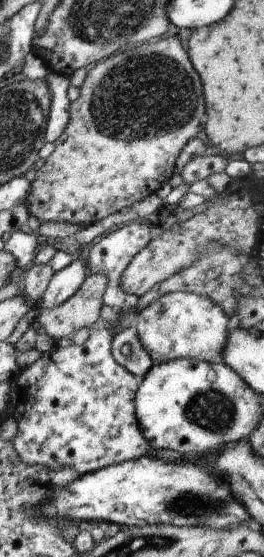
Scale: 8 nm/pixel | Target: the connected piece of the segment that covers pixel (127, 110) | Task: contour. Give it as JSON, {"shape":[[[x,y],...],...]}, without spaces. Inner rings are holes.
{"shape":[[[173,34],[163,37],[152,43],[142,43],[123,52],[115,52],[113,55],[101,59],[93,69],[87,72],[83,84],[79,87],[80,95],[78,99],[72,101],[69,111],[69,123],[65,131],[54,141],[55,149],[53,153],[46,158],[44,165],[35,173],[34,181],[30,182],[31,191],[25,201],[29,215],[35,215],[37,219],[41,219],[43,223],[47,221],[61,221],[63,223],[72,223],[73,225],[91,225],[109,217],[117,211],[121,211],[124,207],[129,207],[133,203],[137,203],[149,195],[156,193],[163,185],[175,174],[175,162],[185,144],[199,135],[199,131],[203,128],[205,120],[205,99],[203,99],[203,89],[201,89],[201,79],[197,75],[197,71],[193,69],[185,49],[181,47],[181,43],[175,39]]]}

